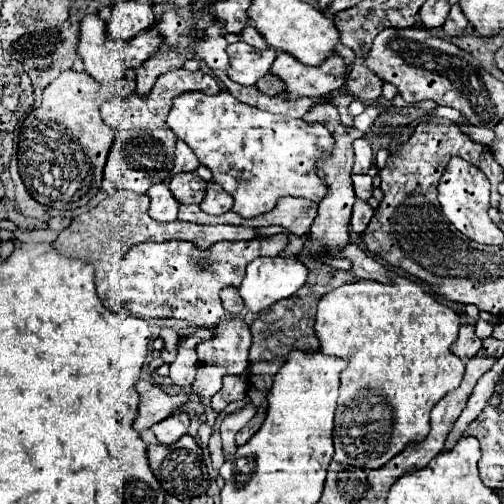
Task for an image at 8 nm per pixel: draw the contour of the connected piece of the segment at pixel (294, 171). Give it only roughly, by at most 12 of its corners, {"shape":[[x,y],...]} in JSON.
{"shape":[[184,92],[166,122],[242,218],[320,202],[320,122]]}

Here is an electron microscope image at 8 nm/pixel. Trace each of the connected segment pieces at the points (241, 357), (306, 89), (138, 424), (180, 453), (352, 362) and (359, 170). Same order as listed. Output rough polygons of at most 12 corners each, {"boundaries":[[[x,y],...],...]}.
{"boundaries":[[[222,320],[196,346],[200,364],[240,376],[252,344],[244,320]],[[278,52],[270,72],[290,98],[326,96],[344,86],[348,70],[336,52],[304,66]],[[136,382],[138,432],[168,418],[188,400],[160,386]],[[190,434],[150,444],[160,486],[180,500],[208,490],[202,450]],[[420,284],[318,302],[342,356],[334,460],[380,468],[464,376],[458,314]],[[366,138],[354,142],[354,174],[366,174],[374,160]]]}

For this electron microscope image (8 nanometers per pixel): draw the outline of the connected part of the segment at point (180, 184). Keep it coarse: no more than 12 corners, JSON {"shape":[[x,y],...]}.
{"shape":[[196,172],[170,178],[180,204],[200,204],[206,182]]}

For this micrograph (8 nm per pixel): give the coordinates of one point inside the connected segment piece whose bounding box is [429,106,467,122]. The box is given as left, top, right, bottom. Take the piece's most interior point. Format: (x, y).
(445, 112)

